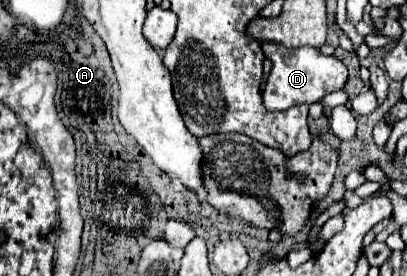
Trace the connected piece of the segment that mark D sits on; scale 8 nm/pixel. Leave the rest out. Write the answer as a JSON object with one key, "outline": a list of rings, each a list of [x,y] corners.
{"outline":[[[262,42],[260,46],[264,56],[272,60],[272,72],[268,76],[268,84],[264,92],[264,106],[268,110],[288,110],[290,106],[296,104],[320,102],[326,94],[340,90],[346,84],[346,76],[348,76],[346,66],[338,58],[324,56],[320,50],[312,46],[286,48],[276,42]]]}

